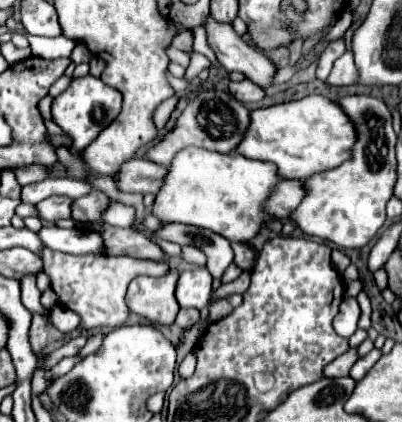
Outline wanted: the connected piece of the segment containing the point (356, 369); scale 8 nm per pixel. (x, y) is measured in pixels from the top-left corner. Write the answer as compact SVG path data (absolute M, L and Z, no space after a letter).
M372 350L372 352L368 352L364 358L360 358L354 366L352 366L352 370L350 370L350 376L354 376L354 380L362 380L364 378L364 374L378 362L378 358L382 356L382 352L380 350Z

